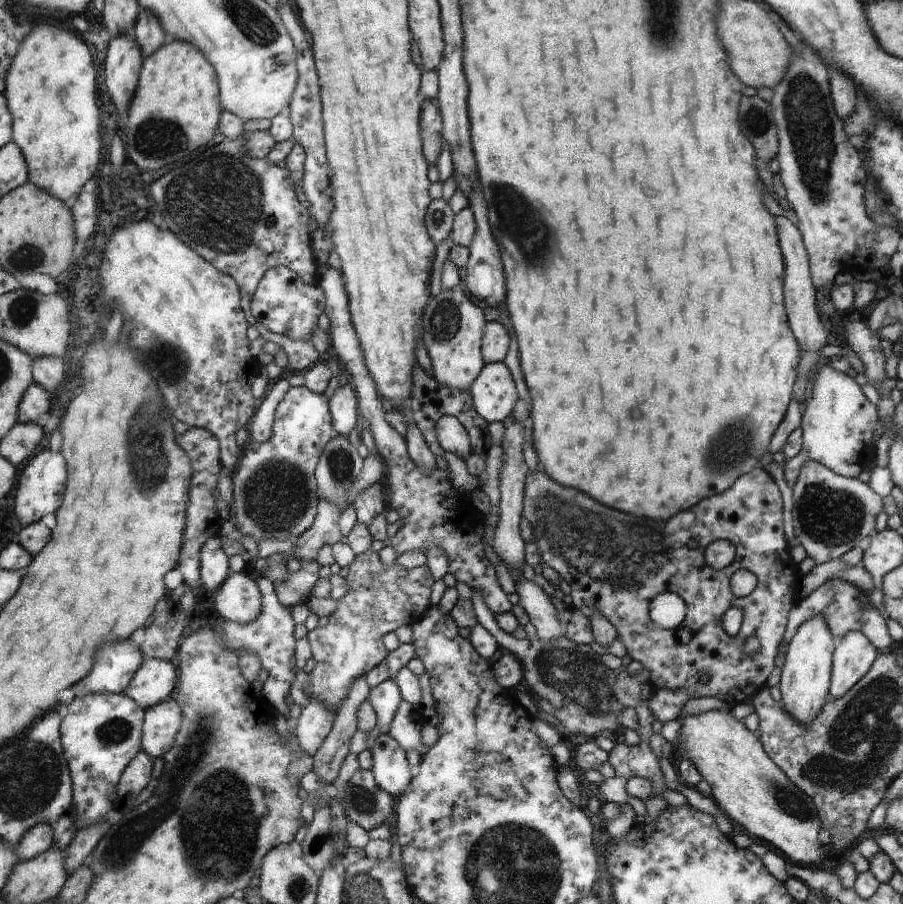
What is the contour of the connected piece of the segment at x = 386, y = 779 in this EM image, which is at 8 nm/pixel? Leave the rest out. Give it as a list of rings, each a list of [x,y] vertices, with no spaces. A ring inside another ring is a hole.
[[[380,733],[371,748],[372,768],[377,784],[400,798],[412,780],[405,750],[388,733]]]

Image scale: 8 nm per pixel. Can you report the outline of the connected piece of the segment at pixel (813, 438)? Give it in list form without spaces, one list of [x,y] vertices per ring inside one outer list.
[[[826,362],[818,372],[813,386],[810,400],[802,409],[801,428],[803,430],[802,449],[796,456],[784,463],[785,479],[790,488],[800,478],[801,468],[810,461],[822,463],[825,467],[833,469],[840,476],[850,478],[858,477],[860,472],[866,471],[876,459],[875,434],[876,424],[879,421],[877,407],[866,398],[860,385],[846,373],[838,372]]]

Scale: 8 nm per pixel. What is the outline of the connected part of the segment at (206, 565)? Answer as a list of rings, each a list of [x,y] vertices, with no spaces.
[[[221,536],[210,537],[200,551],[200,576],[202,584],[208,590],[216,590],[230,574],[229,556],[223,551]]]

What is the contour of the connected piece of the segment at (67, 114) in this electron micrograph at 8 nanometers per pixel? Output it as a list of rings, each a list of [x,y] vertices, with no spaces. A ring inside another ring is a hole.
[[[42,24],[22,44],[22,52],[14,62],[14,68],[8,78],[8,87],[4,92],[9,97],[9,107],[14,113],[14,141],[20,145],[29,162],[30,181],[50,191],[55,197],[66,200],[68,204],[78,198],[82,186],[92,178],[100,162],[100,112],[94,96],[94,80],[96,78],[92,72],[88,46],[62,26]],[[62,164],[74,168],[66,168],[64,172]]]

